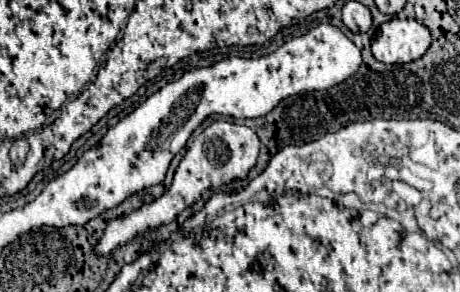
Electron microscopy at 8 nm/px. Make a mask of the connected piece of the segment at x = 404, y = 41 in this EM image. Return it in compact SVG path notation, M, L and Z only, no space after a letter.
M392 18L378 28L372 42L372 54L386 64L406 64L424 56L430 42L430 30L418 20Z

